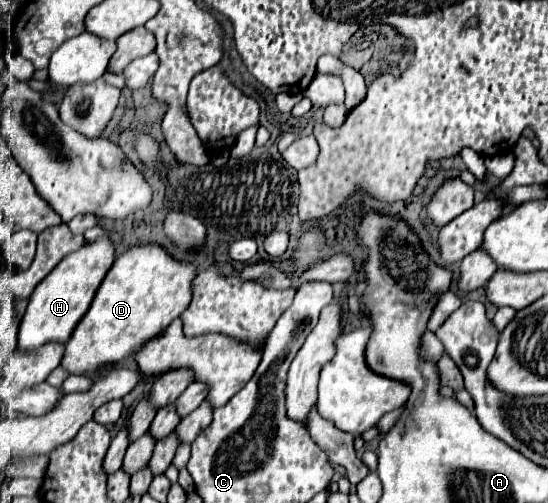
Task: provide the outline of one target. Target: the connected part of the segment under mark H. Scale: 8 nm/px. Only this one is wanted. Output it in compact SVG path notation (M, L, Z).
M98 237L92 243L88 243L84 249L78 249L76 253L68 253L68 257L64 257L56 265L56 269L52 269L52 273L34 289L18 331L18 349L32 351L48 341L66 343L76 323L90 309L90 303L102 279L106 277L108 269L112 267L114 259L116 259L116 249L110 237Z

